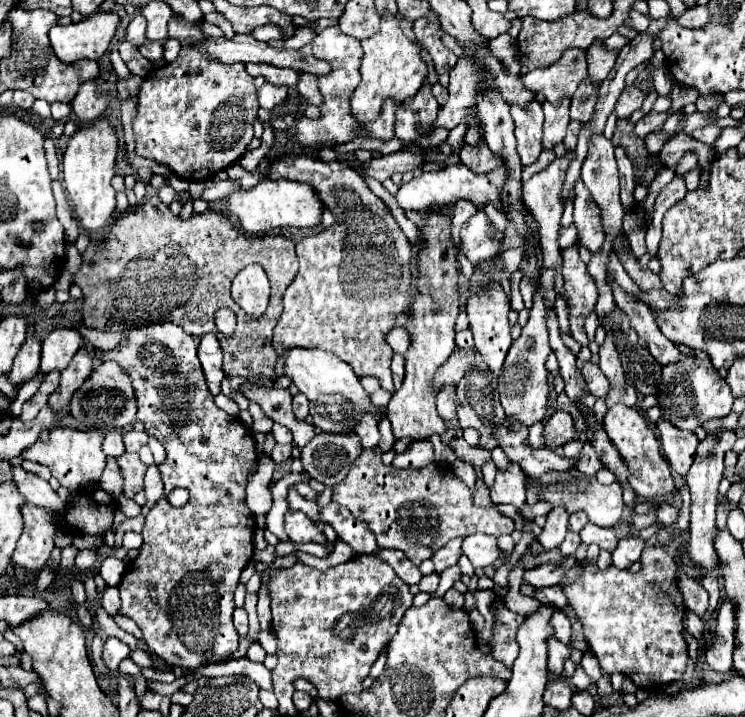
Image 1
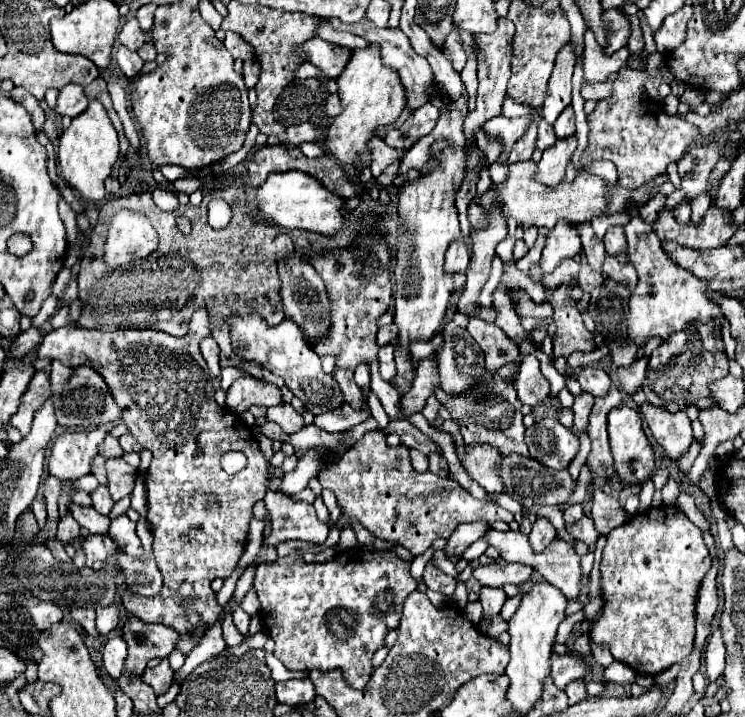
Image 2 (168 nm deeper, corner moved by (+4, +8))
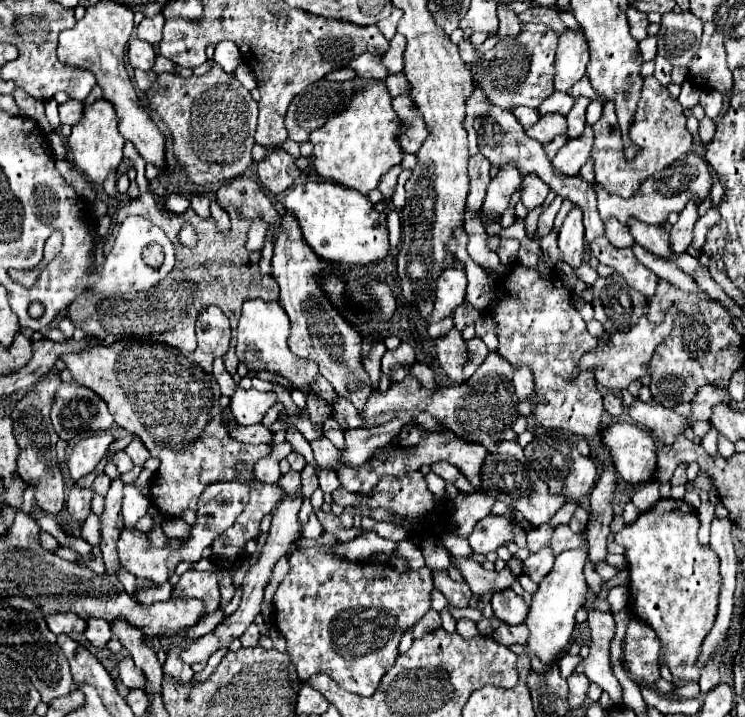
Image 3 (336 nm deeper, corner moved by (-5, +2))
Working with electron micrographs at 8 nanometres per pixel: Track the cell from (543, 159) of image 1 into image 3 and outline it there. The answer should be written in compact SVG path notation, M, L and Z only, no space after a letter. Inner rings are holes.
M536 173L526 175L522 181L522 203L526 209L534 209L544 203L546 195L550 193L550 187L538 179Z

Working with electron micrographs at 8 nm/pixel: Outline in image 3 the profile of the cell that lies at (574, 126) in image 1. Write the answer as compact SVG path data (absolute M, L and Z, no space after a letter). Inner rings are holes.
M578 97L576 99L576 105L572 107L572 111L566 115L568 119L568 137L580 137L584 127L586 127L586 119L584 119L584 113L586 113L586 105L590 103L590 99L586 97Z

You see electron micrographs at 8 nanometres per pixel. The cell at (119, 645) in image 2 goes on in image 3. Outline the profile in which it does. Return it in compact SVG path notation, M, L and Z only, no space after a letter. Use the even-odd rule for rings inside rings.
M124 657L124 659L120 661L118 669L120 669L120 679L122 679L122 683L124 683L128 689L144 687L146 679L144 679L144 675L142 675L142 673L140 673L140 671L134 667L132 657Z

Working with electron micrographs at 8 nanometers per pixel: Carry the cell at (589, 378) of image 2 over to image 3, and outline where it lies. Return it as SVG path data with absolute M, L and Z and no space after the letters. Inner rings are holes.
M602 389L602 399L604 399L604 409L610 413L610 415L614 415L614 417L618 417L620 413L622 413L622 399L620 399L620 395L616 395L616 393L612 393L612 391L608 391L608 389Z

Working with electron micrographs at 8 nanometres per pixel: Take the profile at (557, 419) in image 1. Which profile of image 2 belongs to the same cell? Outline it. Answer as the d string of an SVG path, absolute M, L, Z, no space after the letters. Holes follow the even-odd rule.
M539 419L525 431L529 455L549 469L567 469L579 451L579 439L557 419Z

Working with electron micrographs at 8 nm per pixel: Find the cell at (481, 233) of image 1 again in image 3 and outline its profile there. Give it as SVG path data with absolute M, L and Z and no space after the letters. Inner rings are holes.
M446 267L442 275L438 277L438 289L436 289L436 299L434 299L434 311L428 317L428 323L444 319L448 313L452 313L458 305L464 301L466 293L466 271L456 269L456 267Z

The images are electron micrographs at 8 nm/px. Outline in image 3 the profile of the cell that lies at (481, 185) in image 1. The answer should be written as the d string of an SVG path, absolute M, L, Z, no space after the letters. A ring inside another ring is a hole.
M688 155L684 159L680 159L678 165L672 165L660 173L654 173L652 177L648 177L636 195L632 195L630 199L622 199L618 195L612 195L612 193L606 193L606 189L602 189L602 185L594 183L592 185L596 195L598 195L598 213L602 219L610 219L610 217L616 217L620 223L628 223L630 217L642 221L642 223L650 223L650 225L660 225L668 219L668 215L672 211L682 211L684 205L698 197L700 201L704 201L704 197L710 193L710 187L712 187L712 173L710 173L710 167L708 163L704 161L704 157L700 155Z

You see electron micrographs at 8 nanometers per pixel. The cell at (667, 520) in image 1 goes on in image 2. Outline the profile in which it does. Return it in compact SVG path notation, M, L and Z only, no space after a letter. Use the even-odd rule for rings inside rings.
M669 477L667 483L663 485L661 493L663 493L663 503L675 503L675 501L677 501L677 495L679 495L679 487L677 487L677 483Z

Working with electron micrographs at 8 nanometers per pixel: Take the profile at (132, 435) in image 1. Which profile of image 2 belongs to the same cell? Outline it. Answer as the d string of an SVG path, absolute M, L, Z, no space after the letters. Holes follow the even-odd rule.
M125 433L125 435L121 435L119 437L119 445L123 447L123 451L125 453L129 453L129 451L135 451L135 453L139 453L143 447L133 439L133 435L129 435L129 433Z

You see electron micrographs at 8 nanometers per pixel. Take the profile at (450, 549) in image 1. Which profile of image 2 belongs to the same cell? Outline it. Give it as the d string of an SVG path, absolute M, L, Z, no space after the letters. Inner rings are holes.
M483 519L473 521L473 523L461 523L453 531L453 535L449 537L445 553L447 555L461 555L471 543L475 543L477 539L481 539L487 531L489 531L489 525Z

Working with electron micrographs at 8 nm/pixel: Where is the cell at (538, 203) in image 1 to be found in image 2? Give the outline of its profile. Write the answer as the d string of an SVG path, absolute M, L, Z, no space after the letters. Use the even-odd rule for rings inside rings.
M571 135L567 139L557 139L555 145L545 149L543 157L537 165L539 167L539 173L535 175L537 181L541 181L543 185L549 185L549 187L555 187L557 183L561 183L565 177L565 167L571 161L575 149L577 149L575 135Z

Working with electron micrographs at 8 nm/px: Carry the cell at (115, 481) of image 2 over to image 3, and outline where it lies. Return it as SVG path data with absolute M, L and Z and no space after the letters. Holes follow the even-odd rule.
M118 477L112 481L108 493L106 493L106 507L102 513L102 555L106 563L106 573L114 575L118 565L118 553L116 553L116 541L120 537L120 531L124 529L122 521L122 491L126 483Z

